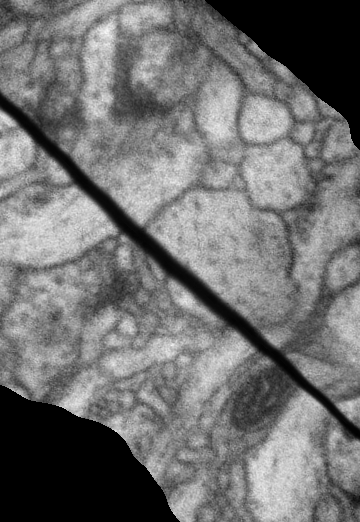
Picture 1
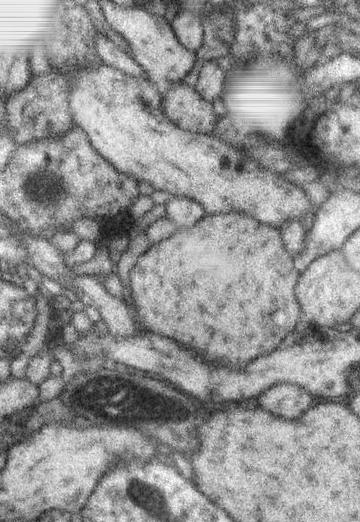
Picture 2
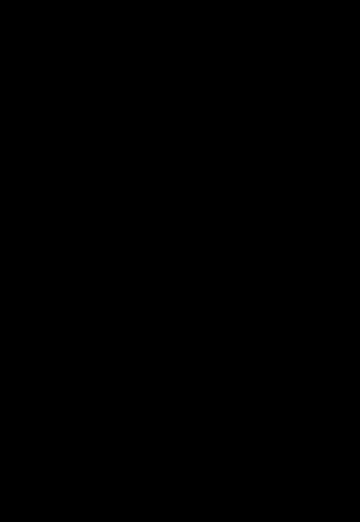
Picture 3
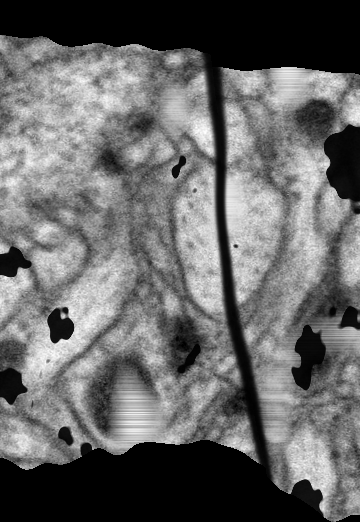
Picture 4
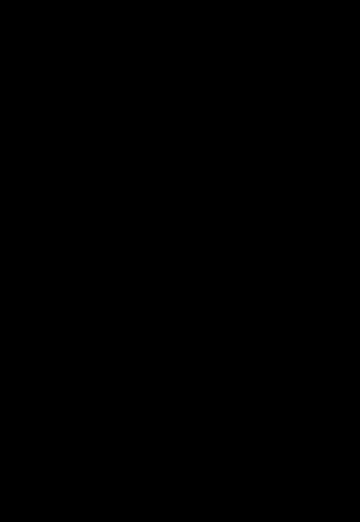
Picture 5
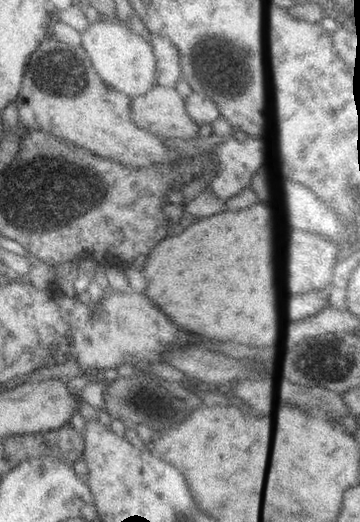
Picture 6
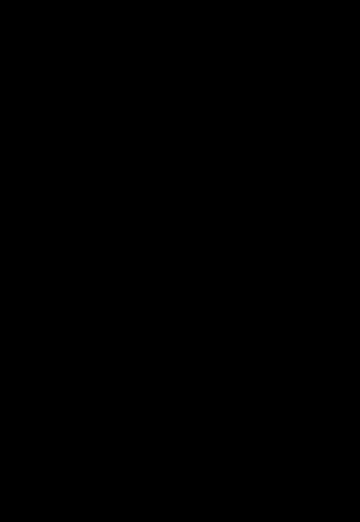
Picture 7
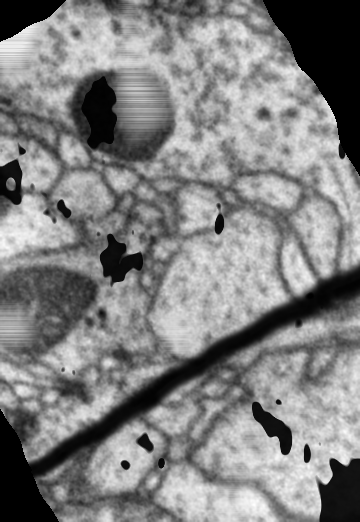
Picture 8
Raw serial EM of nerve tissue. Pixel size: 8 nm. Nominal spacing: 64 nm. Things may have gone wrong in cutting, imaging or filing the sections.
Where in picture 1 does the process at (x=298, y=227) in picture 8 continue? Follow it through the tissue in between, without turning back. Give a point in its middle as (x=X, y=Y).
(x=278, y=178)

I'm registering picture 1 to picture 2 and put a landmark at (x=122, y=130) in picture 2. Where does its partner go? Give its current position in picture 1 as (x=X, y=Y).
(x=45, y=235)

